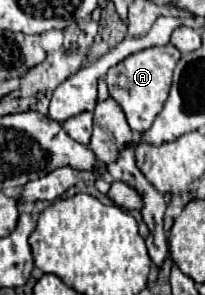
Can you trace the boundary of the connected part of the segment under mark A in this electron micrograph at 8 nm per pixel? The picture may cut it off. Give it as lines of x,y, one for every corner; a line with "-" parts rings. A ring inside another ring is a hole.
168,43
164,47
150,47
150,49
132,53
124,61
108,69
106,85
108,85
110,97
122,107
132,131
144,133
152,127
154,119
162,111
162,105
168,97
170,83
172,83
172,71
178,59
180,59
180,51

